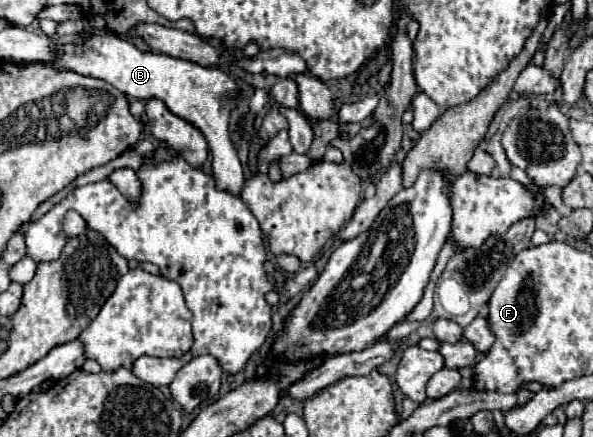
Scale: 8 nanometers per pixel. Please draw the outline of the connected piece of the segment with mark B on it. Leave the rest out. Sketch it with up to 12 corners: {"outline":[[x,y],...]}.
{"outline":[[116,34],[42,64],[160,98],[208,140],[216,188],[240,194],[236,82]]}

